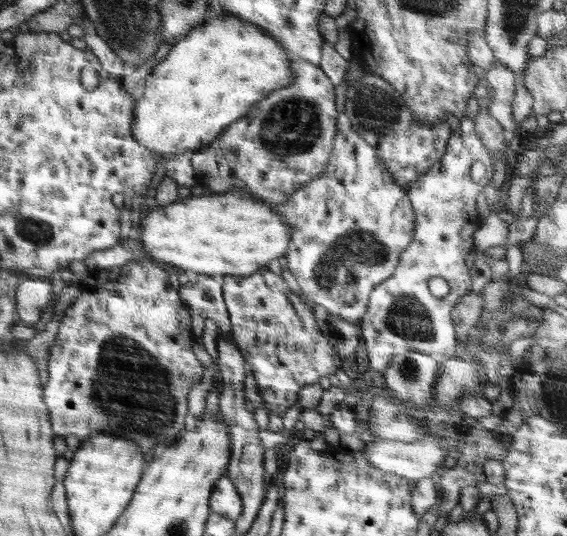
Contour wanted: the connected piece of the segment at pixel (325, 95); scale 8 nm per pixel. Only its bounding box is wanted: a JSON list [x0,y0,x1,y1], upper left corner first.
[190,60,340,207]

